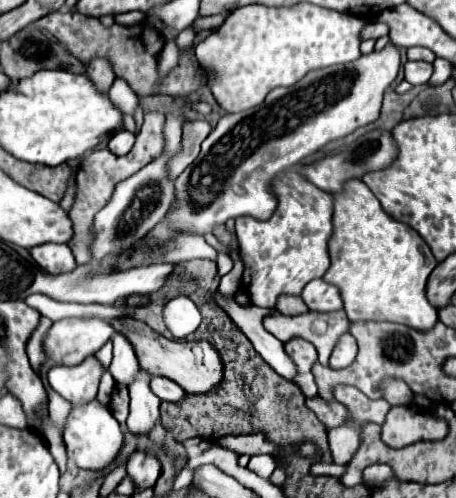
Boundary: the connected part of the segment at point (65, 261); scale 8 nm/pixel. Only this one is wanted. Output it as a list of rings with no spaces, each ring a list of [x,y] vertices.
[[[45,243],[39,247],[31,249],[33,259],[51,275],[61,275],[69,273],[77,267],[73,253],[67,245],[55,245],[55,243]]]

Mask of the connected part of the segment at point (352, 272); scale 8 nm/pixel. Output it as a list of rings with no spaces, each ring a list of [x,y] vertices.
[[[361,179],[345,183],[345,191],[333,195],[333,239],[329,241],[331,267],[325,281],[339,287],[347,317],[355,321],[391,321],[431,331],[435,327],[437,309],[425,295],[427,277],[437,261],[429,245],[409,225],[387,215],[379,199]]]

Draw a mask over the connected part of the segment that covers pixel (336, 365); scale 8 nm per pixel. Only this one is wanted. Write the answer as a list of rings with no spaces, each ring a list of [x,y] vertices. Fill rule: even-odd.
[[[343,335],[339,339],[339,343],[335,345],[331,359],[329,359],[329,367],[333,369],[345,369],[353,363],[353,359],[357,357],[357,341],[353,339],[353,335]]]

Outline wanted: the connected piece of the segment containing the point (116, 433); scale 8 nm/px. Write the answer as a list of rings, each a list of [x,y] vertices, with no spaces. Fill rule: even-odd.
[[[97,399],[89,401],[85,407],[73,409],[69,413],[63,439],[65,439],[65,445],[67,445],[67,455],[77,463],[77,467],[91,469],[91,471],[105,469],[115,459],[115,455],[119,453],[119,449],[123,445],[121,425],[111,415],[111,411],[103,403],[99,403]]]

